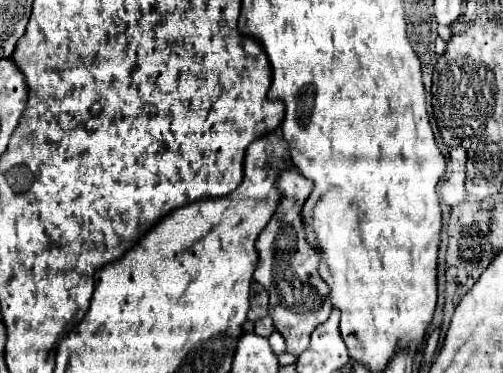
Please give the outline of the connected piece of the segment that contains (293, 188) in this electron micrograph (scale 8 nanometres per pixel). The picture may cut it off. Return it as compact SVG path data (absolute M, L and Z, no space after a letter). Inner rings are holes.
M291 169L281 171L277 185L285 197L279 203L279 209L269 221L269 225L257 237L255 249L259 253L259 263L253 279L267 289L269 315L275 323L275 329L285 337L287 353L297 357L309 347L313 329L327 321L333 303L329 303L329 287L325 287L325 281L319 275L319 251L313 251L307 241L305 227L301 225L301 207L311 195L313 183L309 183L309 179L305 179L297 169ZM287 211L297 211L297 215L291 215ZM293 273L301 281L293 281Z

